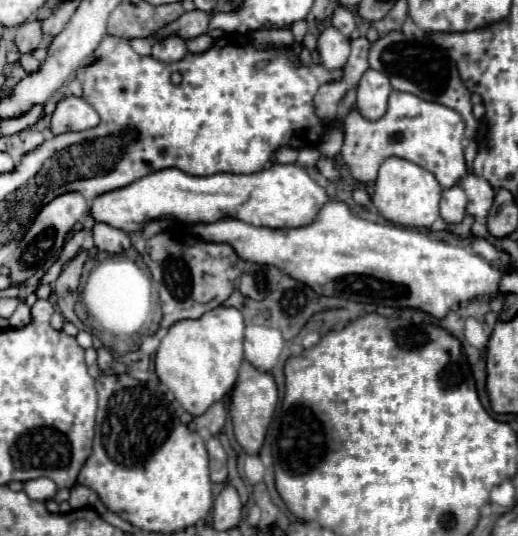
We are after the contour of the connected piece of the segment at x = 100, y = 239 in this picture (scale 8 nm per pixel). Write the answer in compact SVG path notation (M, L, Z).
M96 223L92 231L94 231L94 243L100 251L114 255L114 253L128 251L132 247L128 233L124 233L120 229L114 229L114 227L104 225L104 223Z

